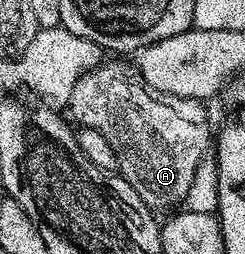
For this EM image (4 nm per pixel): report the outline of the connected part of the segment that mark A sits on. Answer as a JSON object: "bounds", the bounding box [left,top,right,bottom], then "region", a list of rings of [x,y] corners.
{"bounds":[70,62,213,209],"region":[[[104,62],[73,86],[70,108],[70,119],[76,125],[97,130],[111,143],[118,175],[137,190],[148,208],[174,209],[186,201],[193,174],[213,140],[213,128],[211,132],[206,107],[200,101],[149,86],[138,67]]]}

